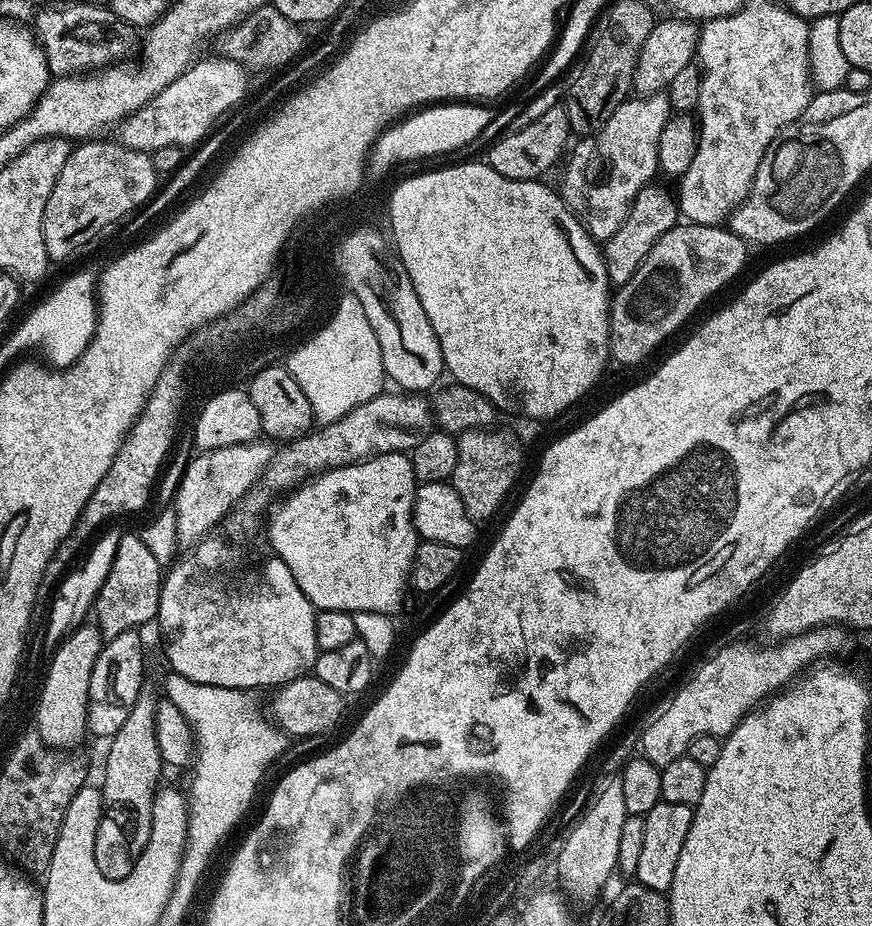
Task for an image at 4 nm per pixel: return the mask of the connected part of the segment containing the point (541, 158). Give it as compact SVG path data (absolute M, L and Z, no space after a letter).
M563 103L552 104L541 116L533 118L529 124L521 128L513 127L504 132L499 139L492 142L487 149L487 167L495 170L497 176L510 178L513 182L536 182L544 176L556 163L565 159L568 148L568 136L573 135L568 117L568 109Z

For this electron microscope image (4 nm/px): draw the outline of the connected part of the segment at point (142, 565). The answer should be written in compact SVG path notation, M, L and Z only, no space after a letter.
M124 534L94 605L94 624L100 629L101 641L107 642L118 638L118 634L143 629L143 624L151 625L156 619L161 583L162 565L147 548L146 542L142 542L138 534Z

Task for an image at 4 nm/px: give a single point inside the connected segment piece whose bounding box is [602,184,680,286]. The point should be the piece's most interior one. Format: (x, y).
(654, 210)

